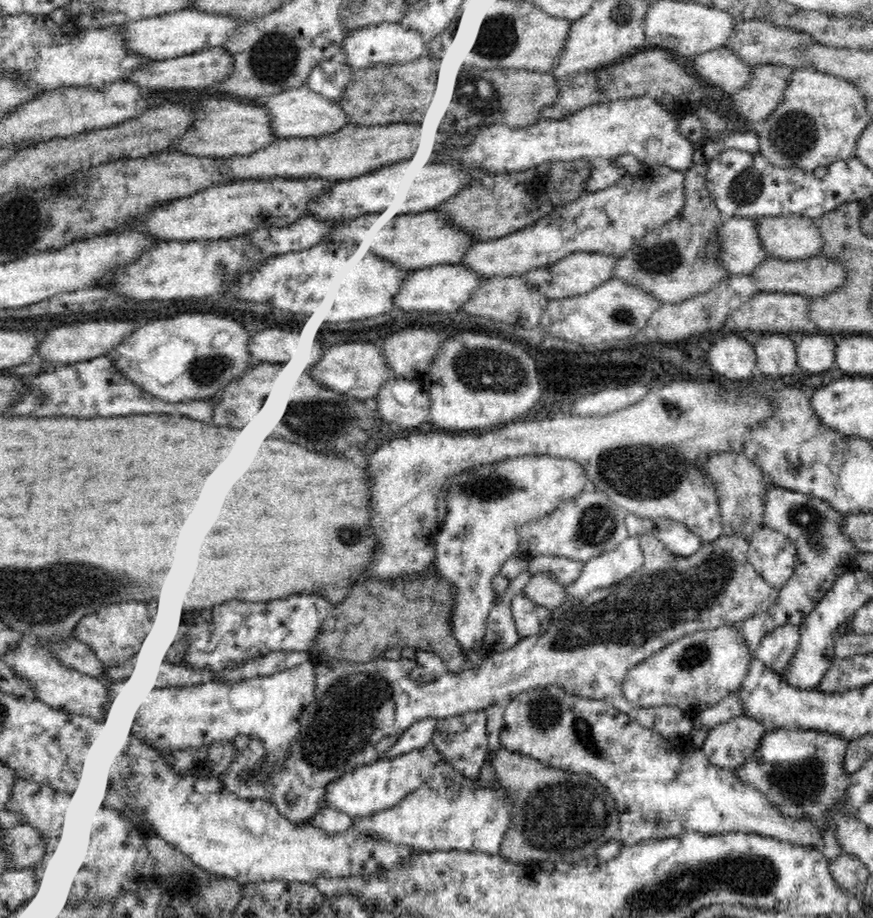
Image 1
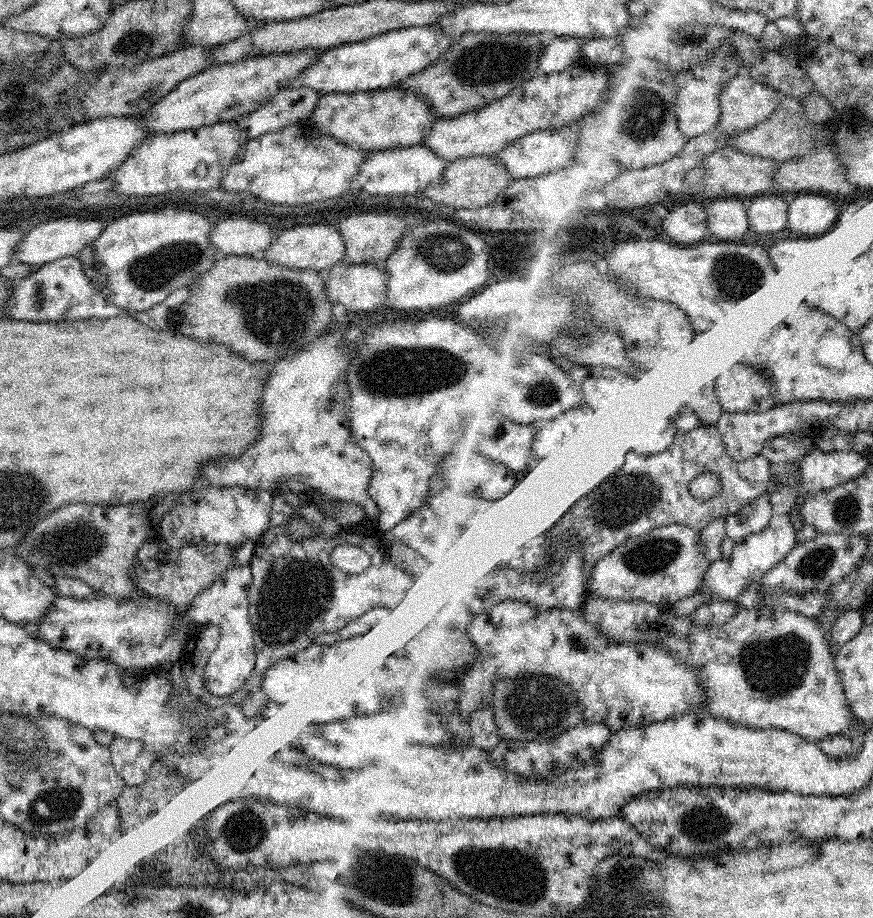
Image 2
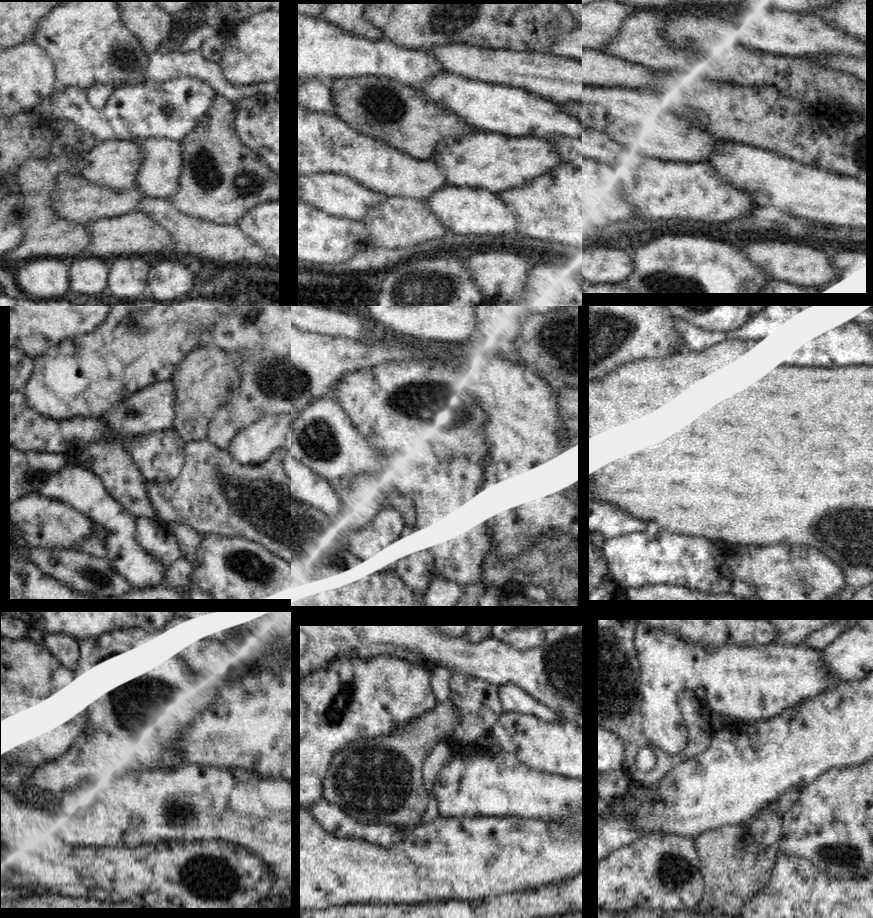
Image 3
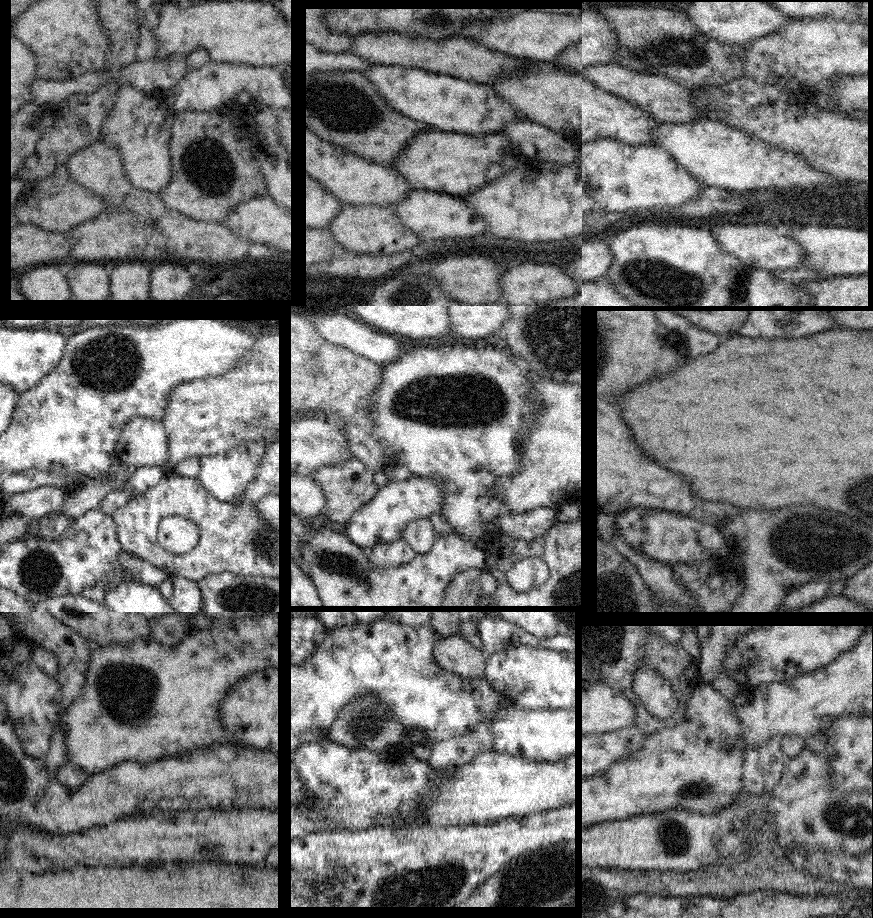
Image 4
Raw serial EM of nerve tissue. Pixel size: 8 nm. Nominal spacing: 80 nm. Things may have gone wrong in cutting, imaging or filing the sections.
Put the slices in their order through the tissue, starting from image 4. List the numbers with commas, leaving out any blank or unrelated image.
4, 2, 3, 1

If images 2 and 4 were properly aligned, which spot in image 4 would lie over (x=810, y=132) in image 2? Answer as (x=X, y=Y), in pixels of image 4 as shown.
(x=43, y=199)

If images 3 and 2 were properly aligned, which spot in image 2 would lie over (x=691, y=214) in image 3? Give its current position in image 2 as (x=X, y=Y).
(x=144, y=189)

